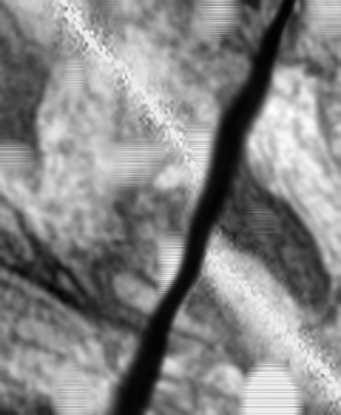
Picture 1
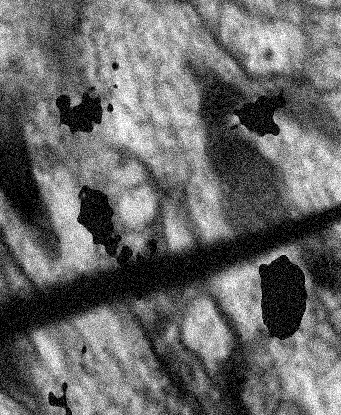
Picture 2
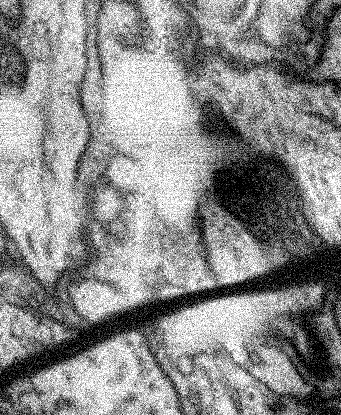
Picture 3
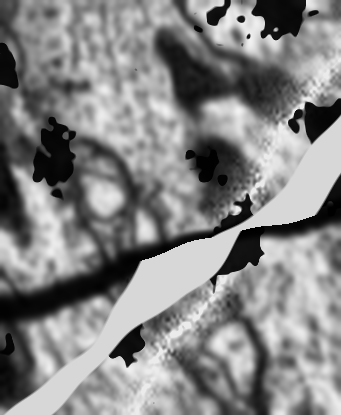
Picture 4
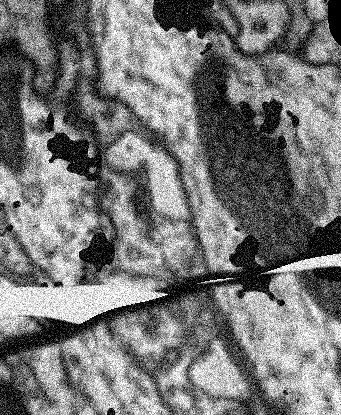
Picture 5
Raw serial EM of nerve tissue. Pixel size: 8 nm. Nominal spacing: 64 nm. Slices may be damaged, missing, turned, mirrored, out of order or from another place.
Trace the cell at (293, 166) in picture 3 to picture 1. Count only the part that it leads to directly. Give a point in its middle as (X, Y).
(260, 213)

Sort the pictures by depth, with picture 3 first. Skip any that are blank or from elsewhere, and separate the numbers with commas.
3, 1, 5, 2, 4

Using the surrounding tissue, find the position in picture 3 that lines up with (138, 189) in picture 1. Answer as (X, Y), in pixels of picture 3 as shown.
(98, 185)

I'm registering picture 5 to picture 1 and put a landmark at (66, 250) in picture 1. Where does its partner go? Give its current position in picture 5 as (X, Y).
(47, 249)

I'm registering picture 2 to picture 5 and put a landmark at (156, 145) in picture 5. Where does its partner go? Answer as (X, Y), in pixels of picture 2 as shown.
(168, 190)

